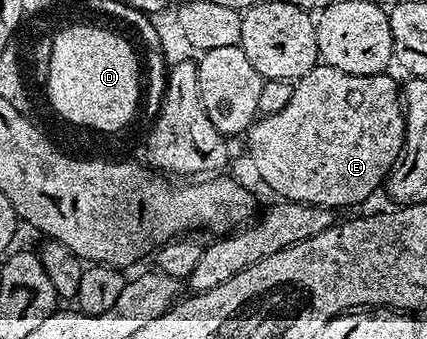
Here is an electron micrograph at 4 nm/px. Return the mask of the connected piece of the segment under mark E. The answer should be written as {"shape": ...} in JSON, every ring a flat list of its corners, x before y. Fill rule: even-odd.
{"shape":[[317,64,313,66,309,74,304,75,292,87,290,102,284,108,273,114,266,114,257,117,256,121,248,127,246,139,248,138,248,154,252,157,252,166,256,169,256,174,276,193,281,199,290,202,305,202,311,206,356,206,359,202,364,202,375,190,381,187,389,170,396,165,404,149,404,108,402,105,402,90,391,78,391,73,371,74,370,76,354,76,342,72,338,68,327,64]]}

